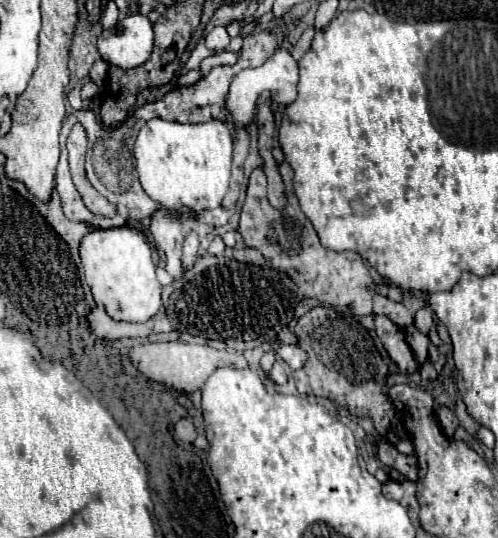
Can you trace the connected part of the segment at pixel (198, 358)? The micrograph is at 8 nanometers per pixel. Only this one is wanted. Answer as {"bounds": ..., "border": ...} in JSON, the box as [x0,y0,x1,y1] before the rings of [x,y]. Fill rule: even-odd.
{"bounds":[131,341,245,393],"border":[[[167,341],[167,343],[147,343],[131,349],[131,361],[133,365],[145,373],[149,379],[159,381],[167,387],[173,387],[177,391],[193,393],[201,391],[207,377],[217,369],[217,367],[245,367],[245,359],[237,357],[235,353],[227,351],[217,351],[207,345],[189,345],[181,341]]]}

